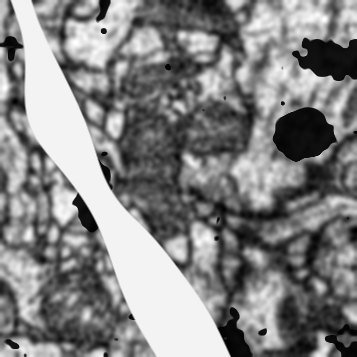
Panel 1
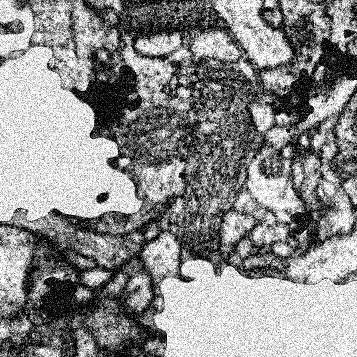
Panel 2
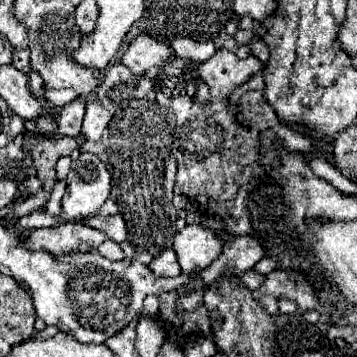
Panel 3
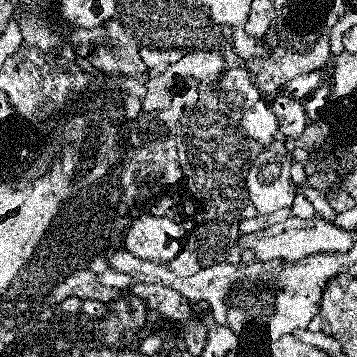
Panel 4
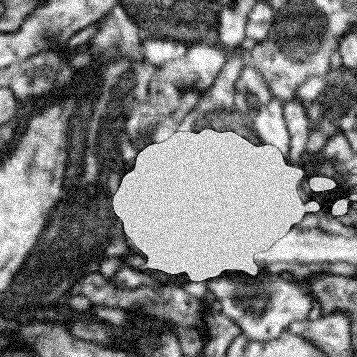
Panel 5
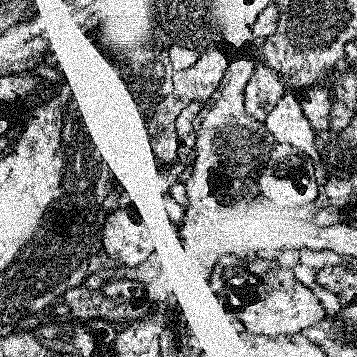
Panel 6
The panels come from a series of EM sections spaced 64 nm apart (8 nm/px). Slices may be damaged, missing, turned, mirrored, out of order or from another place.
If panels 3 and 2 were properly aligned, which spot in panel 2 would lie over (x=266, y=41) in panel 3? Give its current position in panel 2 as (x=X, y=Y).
(x=86, y=39)

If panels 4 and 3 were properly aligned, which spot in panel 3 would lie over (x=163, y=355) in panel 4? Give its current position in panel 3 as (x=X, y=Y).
(x=191, y=356)

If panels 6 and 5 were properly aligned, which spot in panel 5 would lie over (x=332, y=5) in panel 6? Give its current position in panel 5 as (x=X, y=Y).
(x=316, y=18)

